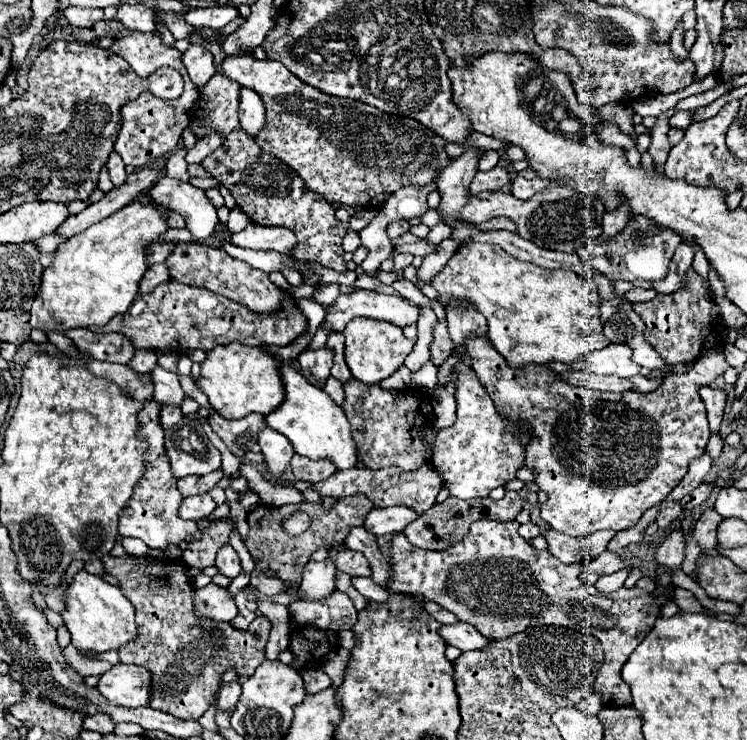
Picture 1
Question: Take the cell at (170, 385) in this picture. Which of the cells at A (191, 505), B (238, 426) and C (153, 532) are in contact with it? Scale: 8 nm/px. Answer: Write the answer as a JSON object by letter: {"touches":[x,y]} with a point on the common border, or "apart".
{"A":"apart","B":"apart","C":{"touches":[155,402]}}

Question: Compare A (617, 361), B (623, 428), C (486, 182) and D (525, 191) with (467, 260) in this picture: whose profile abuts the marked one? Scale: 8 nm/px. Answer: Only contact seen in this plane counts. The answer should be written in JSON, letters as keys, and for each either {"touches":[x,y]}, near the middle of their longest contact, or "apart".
{"A":{"touches":[595,350]},"B":{"touches":[506,360]},"C":"apart","D":"apart"}

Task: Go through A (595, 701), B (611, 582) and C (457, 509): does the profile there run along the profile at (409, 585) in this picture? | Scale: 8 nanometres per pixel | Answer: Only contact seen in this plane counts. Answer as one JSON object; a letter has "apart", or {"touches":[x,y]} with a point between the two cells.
{"A":{"touches":[600,696]},"B":{"touches":[607,592]},"C":{"touches":[457,542]}}

